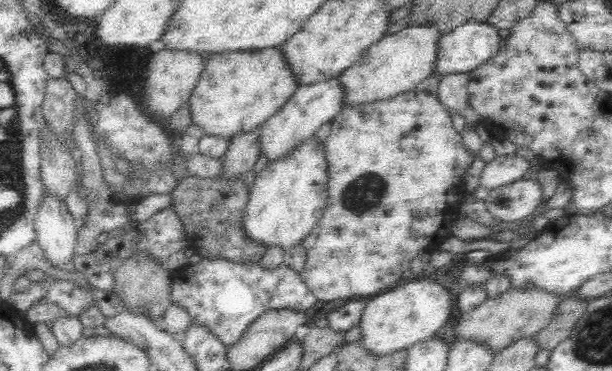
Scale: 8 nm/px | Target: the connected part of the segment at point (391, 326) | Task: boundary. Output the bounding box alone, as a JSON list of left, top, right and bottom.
[357,276,456,354]

